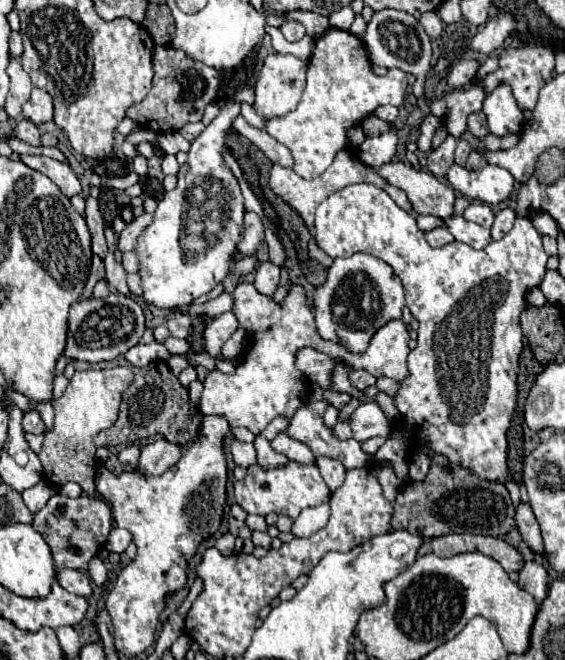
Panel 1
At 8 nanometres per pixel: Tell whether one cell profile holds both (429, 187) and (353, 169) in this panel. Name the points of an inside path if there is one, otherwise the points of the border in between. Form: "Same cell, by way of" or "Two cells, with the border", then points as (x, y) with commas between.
Two cells, with the border (374, 168), (374, 171), (377, 171), (388, 183), (406, 192), (413, 209)

